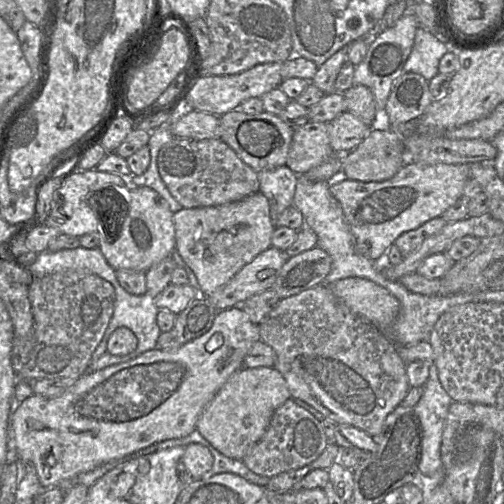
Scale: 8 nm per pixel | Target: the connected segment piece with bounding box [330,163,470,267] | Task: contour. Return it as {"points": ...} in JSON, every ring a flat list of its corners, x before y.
{"points":[[405,163,395,176,382,182,361,182,340,177,330,183,330,192,342,207,355,238,357,252,380,267,388,249,400,235,440,217,463,196,469,179,469,164]]}

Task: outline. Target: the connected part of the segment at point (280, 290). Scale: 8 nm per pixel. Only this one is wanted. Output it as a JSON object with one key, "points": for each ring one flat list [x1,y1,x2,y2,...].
{"points":[[315,246,289,258,270,289,284,299,322,284,331,269,331,256]]}

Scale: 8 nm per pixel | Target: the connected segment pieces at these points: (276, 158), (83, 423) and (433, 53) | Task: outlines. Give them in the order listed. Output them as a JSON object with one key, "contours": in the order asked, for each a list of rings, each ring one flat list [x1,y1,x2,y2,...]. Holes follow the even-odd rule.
{"contours":[[[233,110,219,117,220,139,230,146,238,157,254,171,258,173,286,166,294,126,281,117,268,112,246,114,240,110]],[[242,305,234,306,218,311,206,333,176,350,152,349,130,361,88,371,57,397,32,394,19,403,13,415,11,447,14,456,20,463,33,465,41,486,51,488,155,443,186,437,196,430,204,409,229,377,243,367,245,356,259,340,258,325,251,322],[48,456,54,457,55,465,49,465]],[[418,27,403,72,414,72,430,81,438,74,439,61,447,52,448,47,445,43,428,30]]]}

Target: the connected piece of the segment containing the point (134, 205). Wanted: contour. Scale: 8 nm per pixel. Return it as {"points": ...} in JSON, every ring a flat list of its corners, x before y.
{"points":[[138,186,130,190,131,204,129,213,121,230,99,226,99,248,115,270,129,269,146,272,154,264,171,256,175,249,175,226,173,212,166,200,152,188]]}

